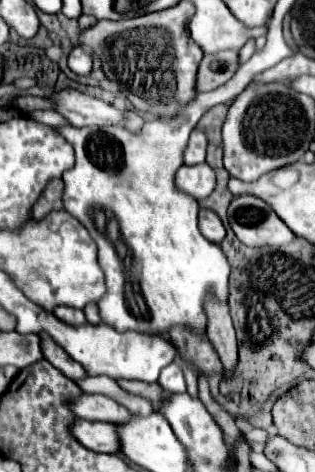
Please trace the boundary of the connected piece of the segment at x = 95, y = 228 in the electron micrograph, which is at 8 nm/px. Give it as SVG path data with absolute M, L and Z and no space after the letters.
M272 19L268 27L268 41L262 51L254 53L248 63L242 63L236 75L222 87L210 93L198 93L196 99L184 105L180 117L174 119L156 119L146 121L138 133L128 131L122 125L110 127L72 127L62 125L54 127L62 137L70 141L76 153L74 167L64 171L64 209L76 217L90 233L98 245L98 263L106 275L106 295L96 303L102 315L102 321L112 325L118 331L140 331L140 333L160 333L168 331L172 325L190 325L194 331L202 333L206 329L204 299L206 293L214 291L220 301L228 299L228 275L230 265L222 249L208 241L198 229L198 201L176 187L176 171L182 167L182 155L190 137L190 131L196 127L200 117L214 105L234 99L244 87L252 81L254 75L274 67L282 59L290 57L292 49L282 37L282 21Z

